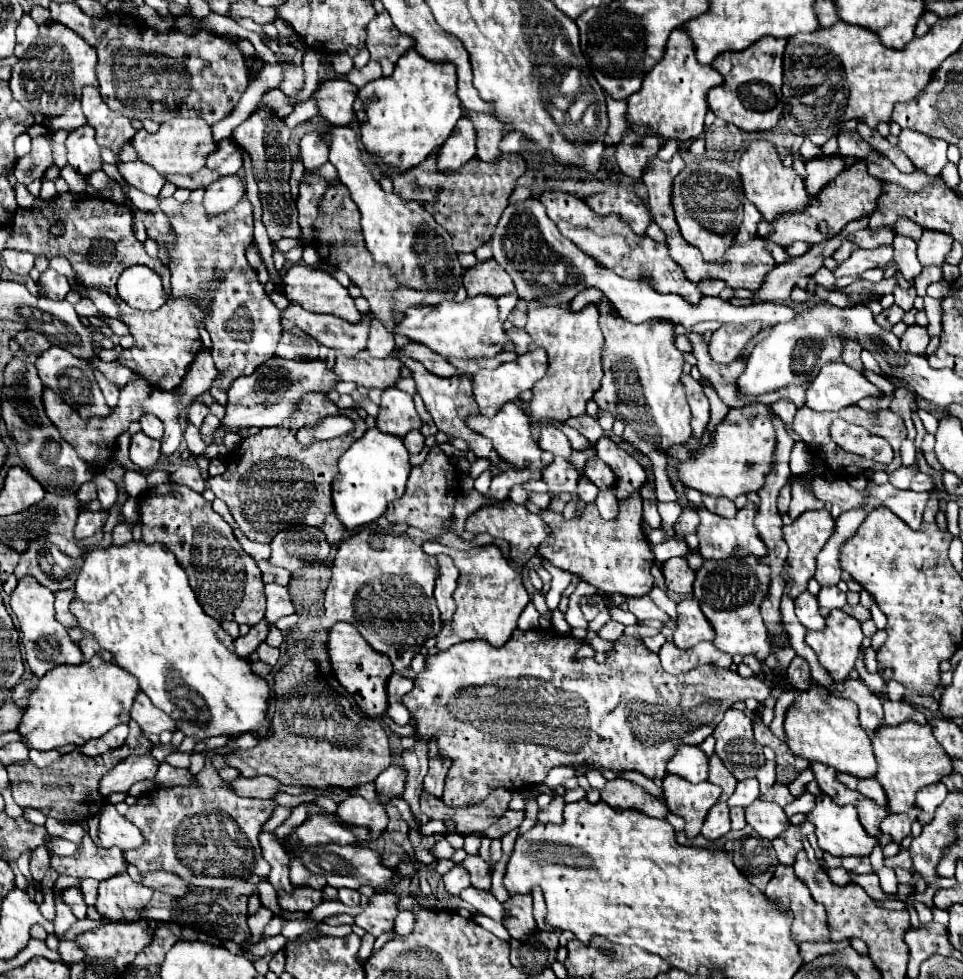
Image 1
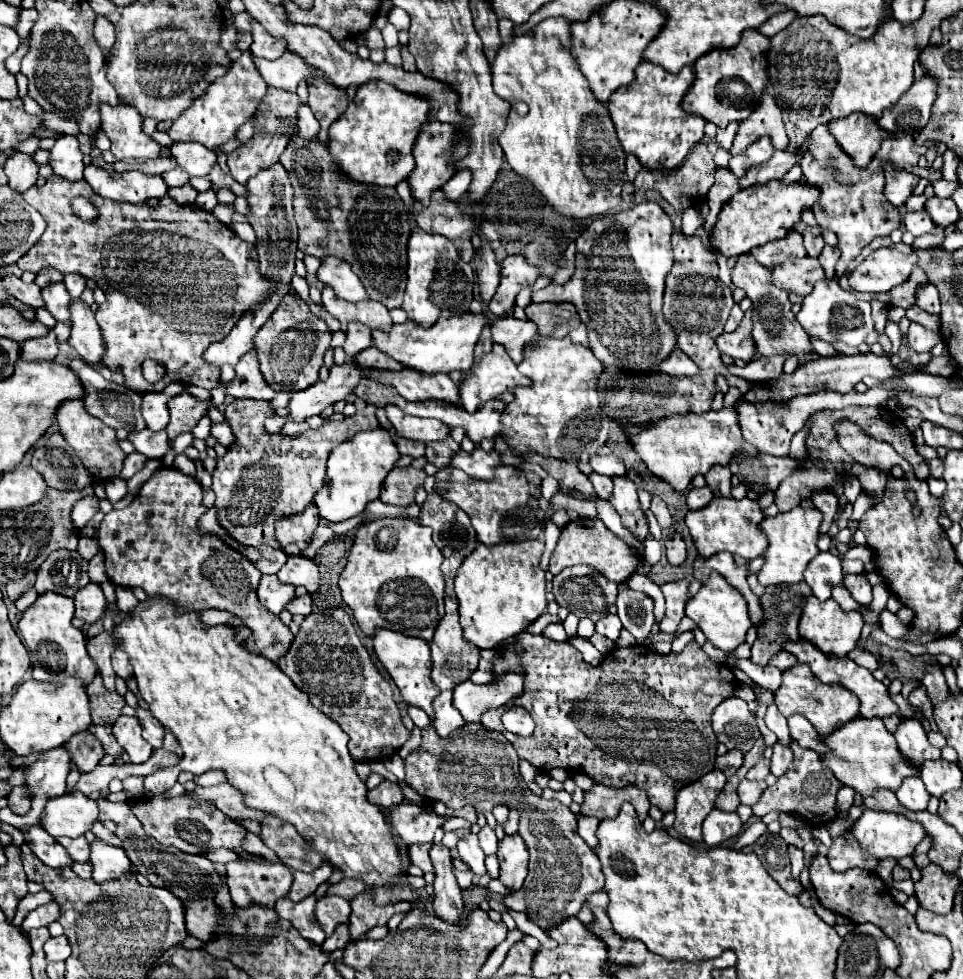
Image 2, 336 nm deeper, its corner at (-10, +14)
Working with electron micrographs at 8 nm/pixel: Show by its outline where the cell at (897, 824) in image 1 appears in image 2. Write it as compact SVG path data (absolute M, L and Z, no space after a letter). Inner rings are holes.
M918 776L904 778L904 784L896 790L896 798L908 810L926 810L928 800L930 800L930 796L924 788L924 782Z

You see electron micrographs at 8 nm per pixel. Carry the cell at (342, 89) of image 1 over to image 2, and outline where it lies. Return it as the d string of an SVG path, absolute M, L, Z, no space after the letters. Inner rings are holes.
M286 52L278 60L256 58L254 64L268 86L286 92L296 92L300 80L310 82L316 78L316 68L308 68L308 64L304 64L304 60L300 60L300 56L296 56L294 52Z

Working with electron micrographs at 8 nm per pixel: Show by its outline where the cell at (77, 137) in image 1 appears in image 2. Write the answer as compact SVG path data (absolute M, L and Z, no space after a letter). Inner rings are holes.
M64 134L56 140L54 148L50 150L50 164L54 174L68 178L68 180L82 180L84 178L84 154L80 152L80 142L72 134Z

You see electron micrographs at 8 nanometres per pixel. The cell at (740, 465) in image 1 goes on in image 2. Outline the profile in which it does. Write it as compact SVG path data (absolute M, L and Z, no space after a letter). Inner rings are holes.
M724 406L722 410L708 410L702 414L668 416L652 424L652 428L644 430L642 434L630 436L628 440L634 444L636 452L654 476L664 478L676 492L682 492L690 486L694 476L708 472L708 468L716 464L728 466L734 460L736 452L744 444L738 418L736 406Z

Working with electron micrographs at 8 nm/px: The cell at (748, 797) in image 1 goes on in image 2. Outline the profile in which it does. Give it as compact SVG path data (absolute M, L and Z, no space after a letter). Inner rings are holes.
M760 758L760 762L748 770L746 778L748 780L764 780L768 774L770 774L770 760Z

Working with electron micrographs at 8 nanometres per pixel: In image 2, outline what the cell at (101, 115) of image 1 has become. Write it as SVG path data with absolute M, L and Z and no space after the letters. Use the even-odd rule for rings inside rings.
M100 104L102 132L112 142L116 160L126 158L158 158L160 144L142 132L142 116L130 104Z

